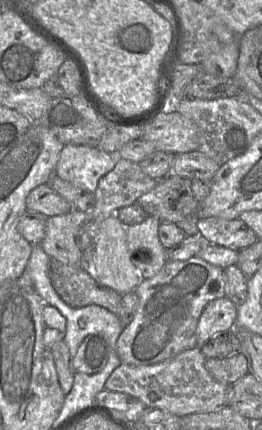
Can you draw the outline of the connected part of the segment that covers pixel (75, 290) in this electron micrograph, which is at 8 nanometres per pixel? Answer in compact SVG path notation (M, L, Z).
M52 260L49 276L55 291L69 306L98 305L120 314L122 295L98 283L83 266L70 266Z

